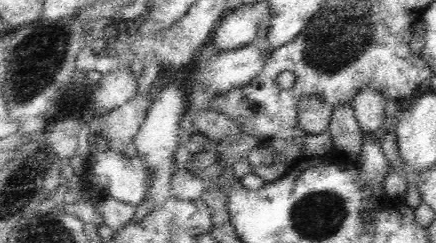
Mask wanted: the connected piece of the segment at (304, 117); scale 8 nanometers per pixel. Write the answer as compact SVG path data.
M317 95L301 99L297 105L299 129L306 135L327 132L334 107Z

